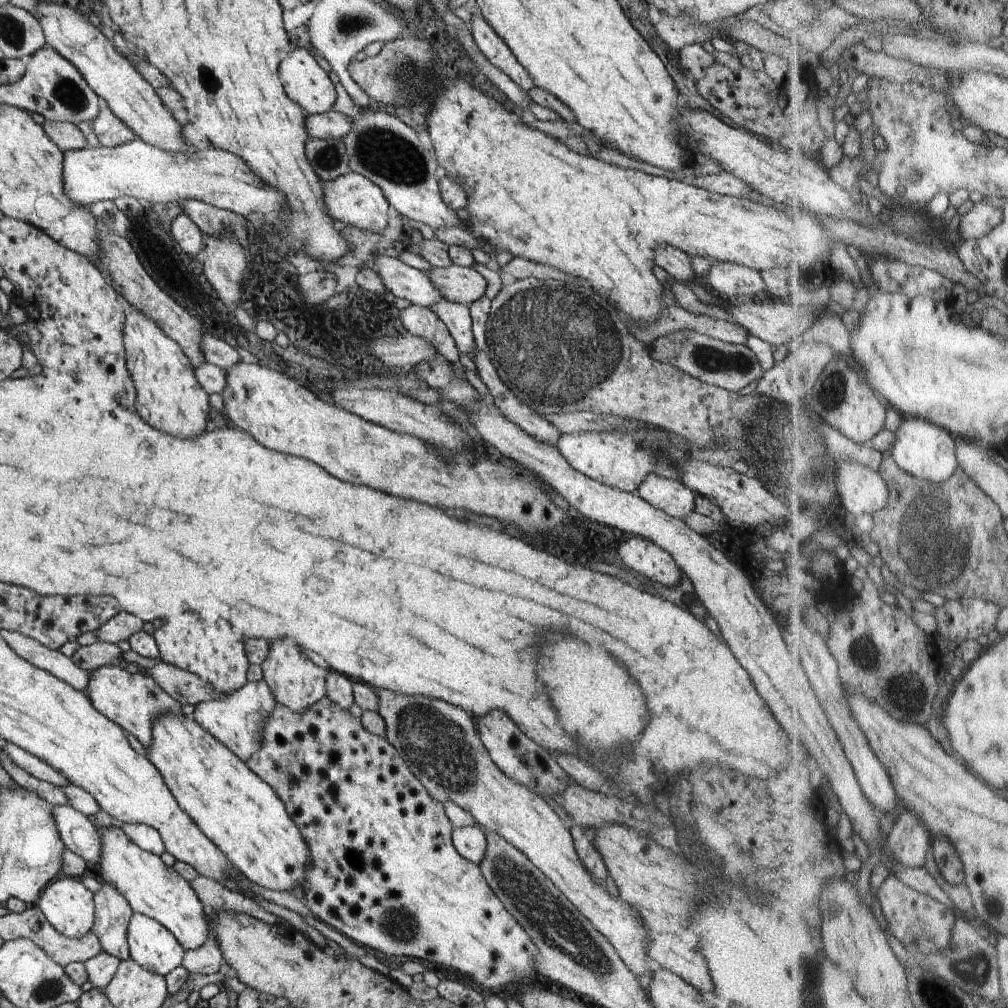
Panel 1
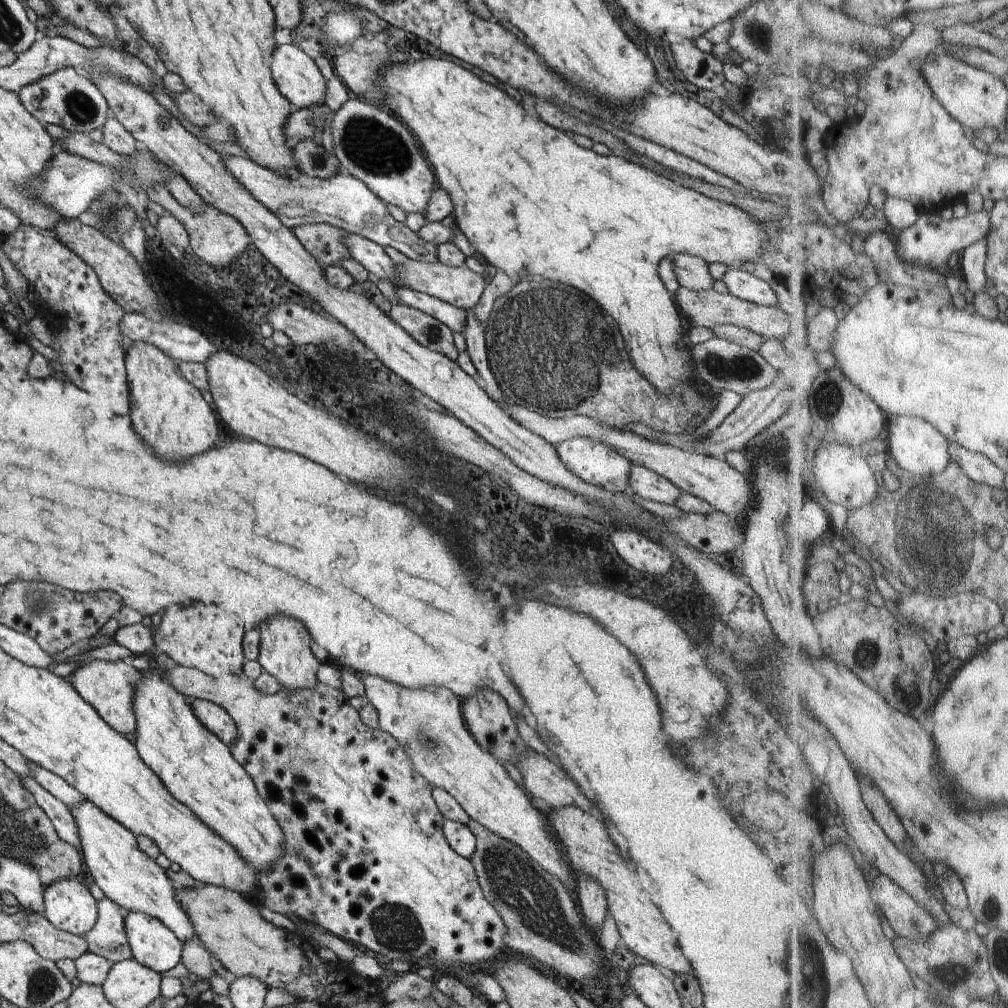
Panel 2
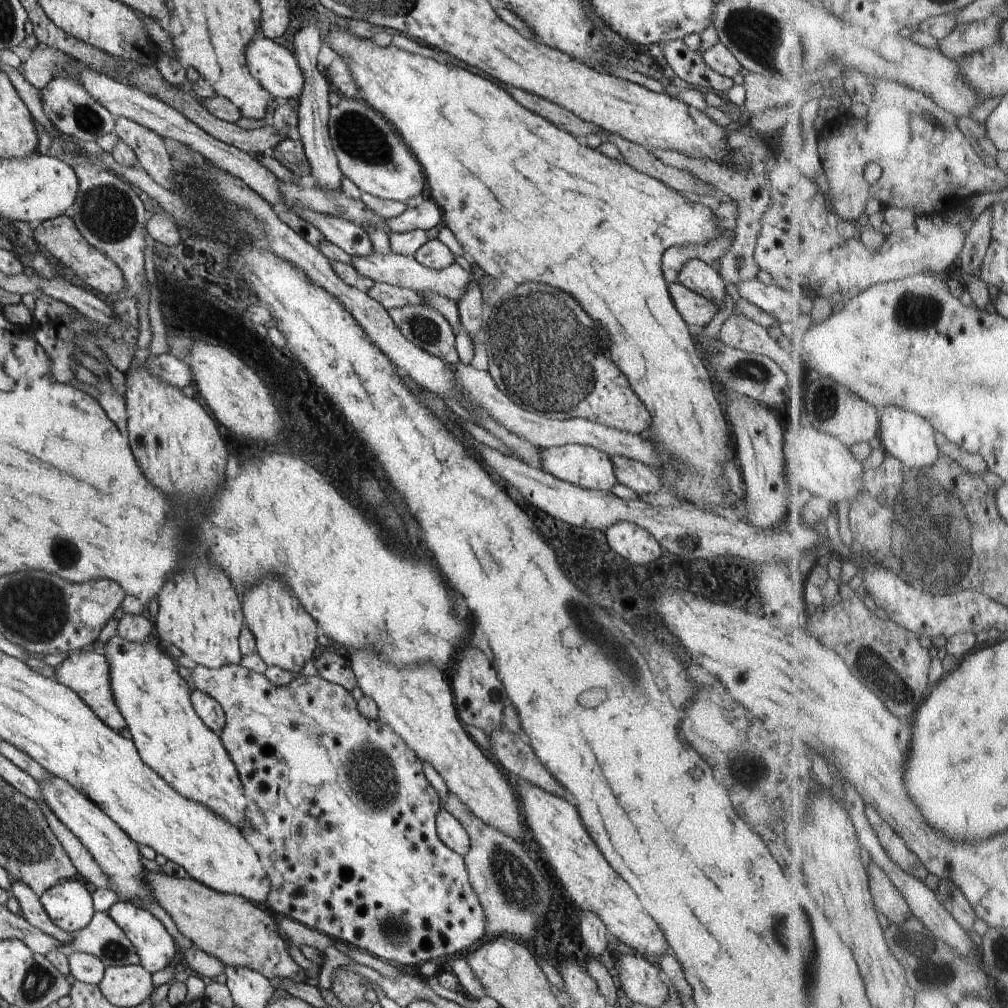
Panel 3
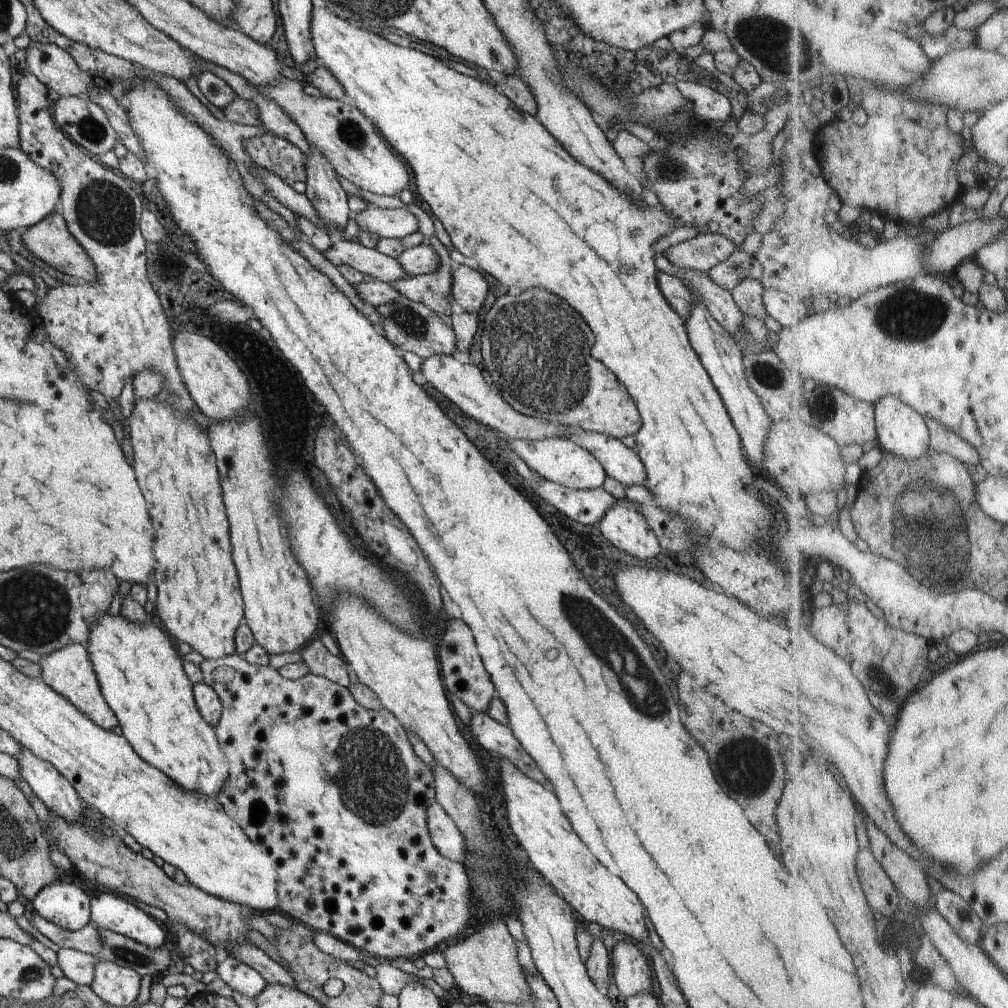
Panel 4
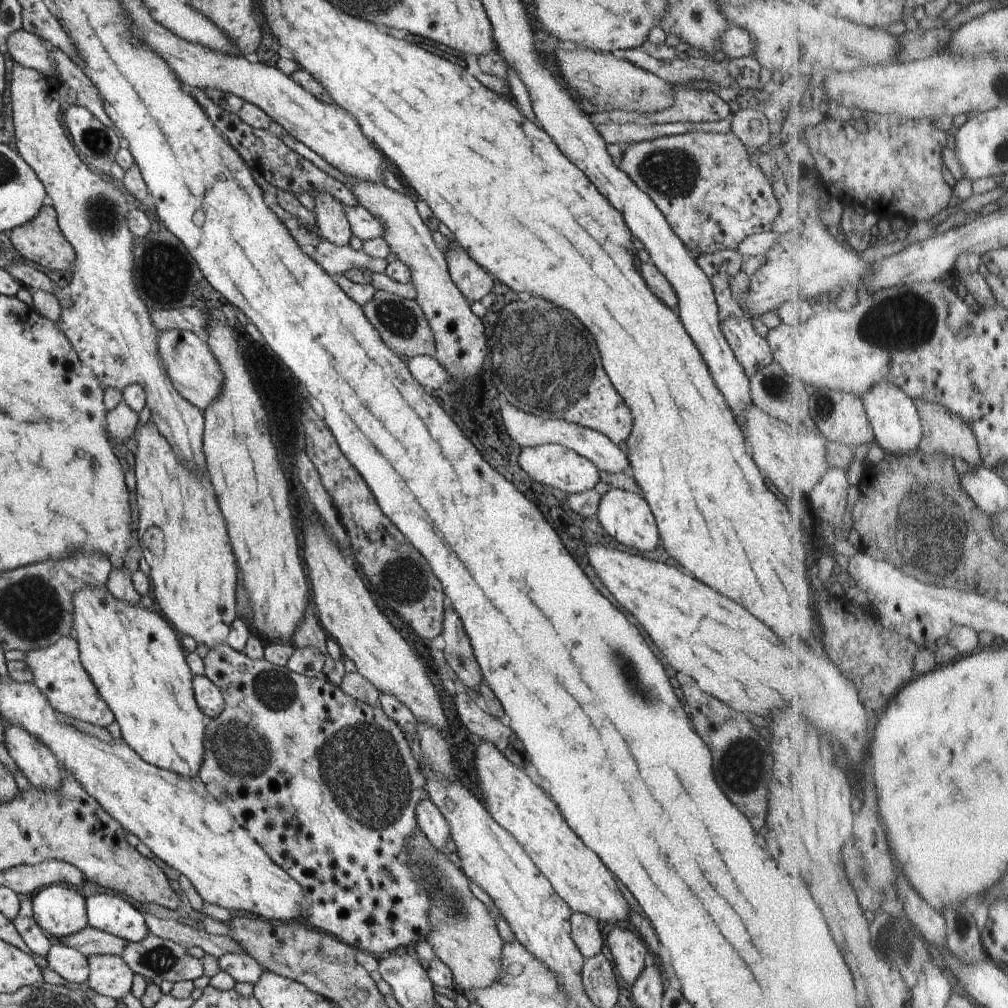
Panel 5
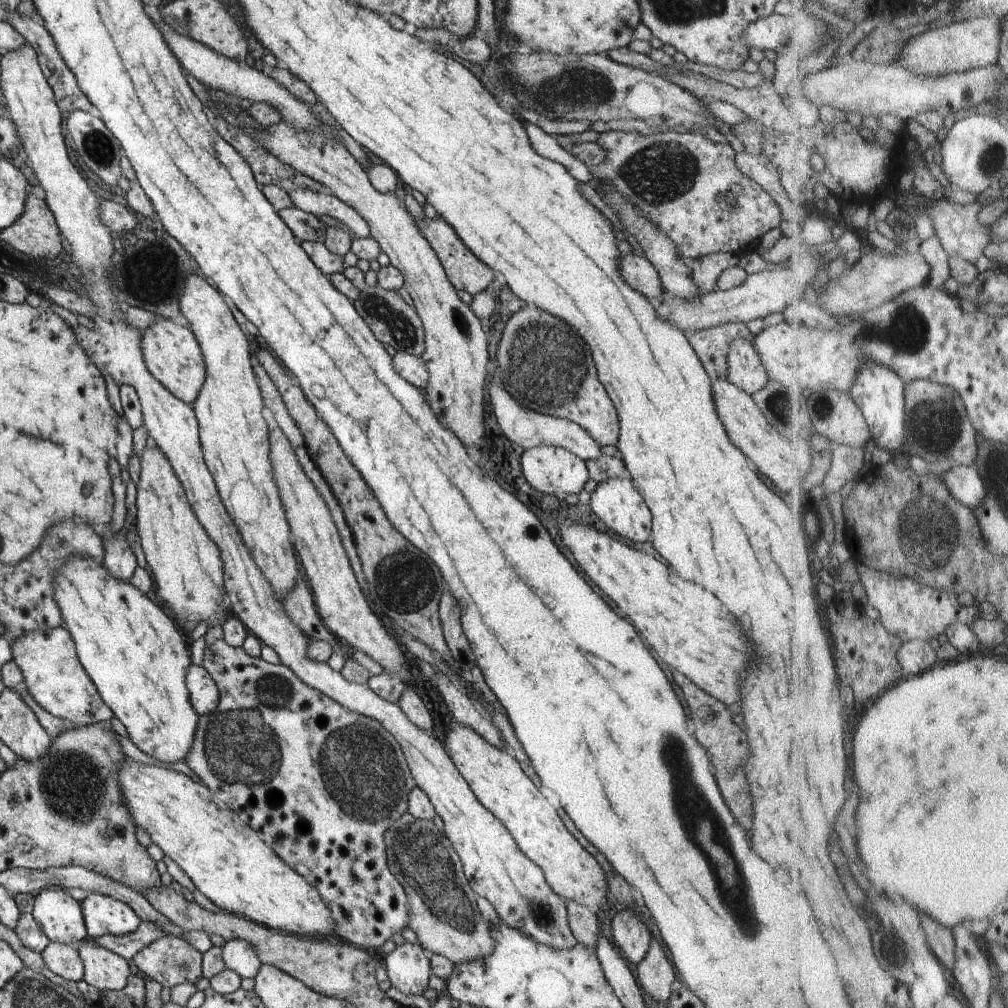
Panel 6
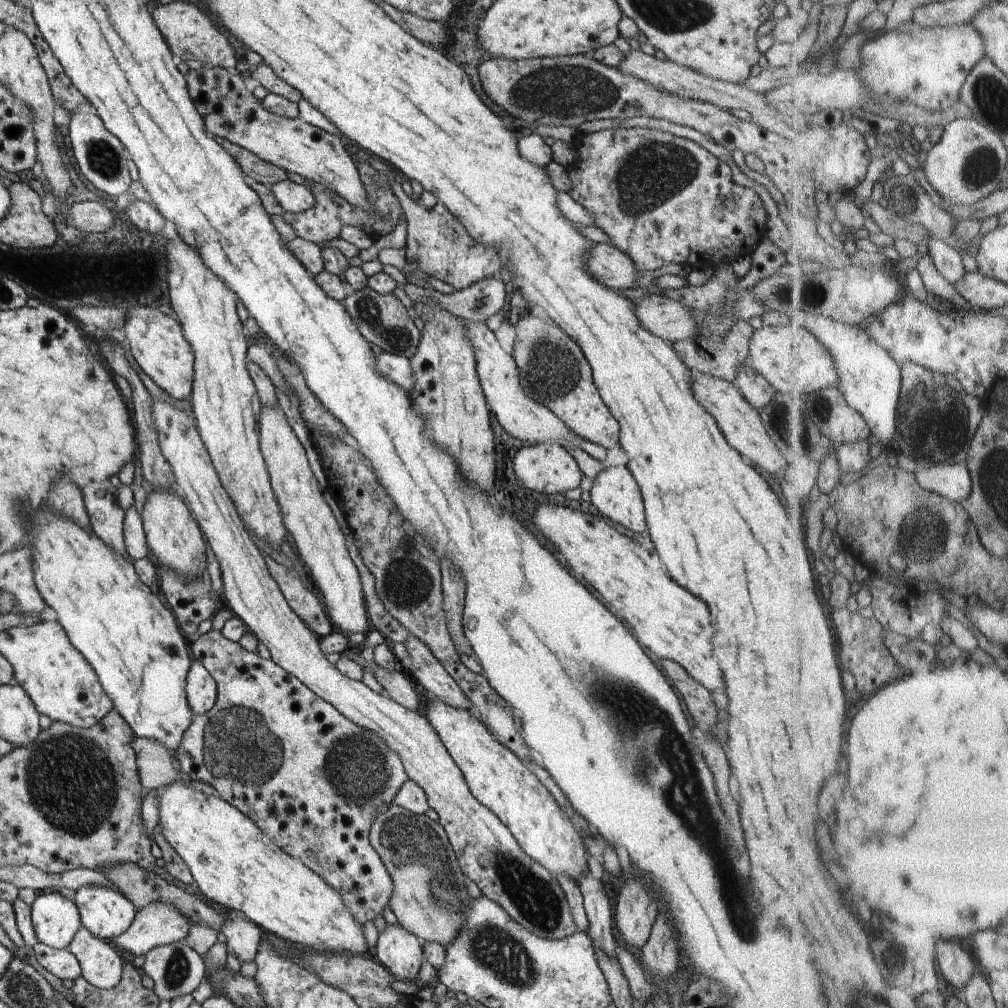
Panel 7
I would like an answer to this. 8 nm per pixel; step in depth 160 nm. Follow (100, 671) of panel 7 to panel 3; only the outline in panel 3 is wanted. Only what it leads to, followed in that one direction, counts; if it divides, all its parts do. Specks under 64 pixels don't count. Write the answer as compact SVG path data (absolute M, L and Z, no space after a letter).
M118 632L104 643L101 652L109 664L109 681L113 699L126 721L140 758L176 792L190 800L208 805L214 813L240 828L241 832L248 826L245 820L248 808L244 800L243 784L239 779L239 772L220 736L208 728L207 724L204 724L204 721L196 714L191 701L190 688L178 673L179 665L176 659L164 652L162 647L159 640L152 636L148 636L146 640L139 643L125 639Z

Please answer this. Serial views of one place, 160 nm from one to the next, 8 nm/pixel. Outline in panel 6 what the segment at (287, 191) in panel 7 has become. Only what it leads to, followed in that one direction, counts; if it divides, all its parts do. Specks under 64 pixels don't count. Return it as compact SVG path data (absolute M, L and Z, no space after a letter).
M296 189L289 193L291 202L304 212L317 216L332 216L343 222L356 236L365 239L371 236L366 221L347 204L331 193L314 192L310 189Z

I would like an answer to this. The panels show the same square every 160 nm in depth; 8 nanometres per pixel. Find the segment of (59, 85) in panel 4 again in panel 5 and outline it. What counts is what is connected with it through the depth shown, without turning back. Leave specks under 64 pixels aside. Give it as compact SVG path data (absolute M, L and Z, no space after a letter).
M26 29L15 30L2 42L16 63L41 72L48 79L57 77L53 61L49 57L50 45Z

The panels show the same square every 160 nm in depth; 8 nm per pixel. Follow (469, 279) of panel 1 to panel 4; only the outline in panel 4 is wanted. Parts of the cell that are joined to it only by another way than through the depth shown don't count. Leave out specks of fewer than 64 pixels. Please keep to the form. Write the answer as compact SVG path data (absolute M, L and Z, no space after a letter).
M334 238L331 248L322 253L334 266L348 265L359 270L363 275L373 276L378 281L389 284L408 277L395 258L368 248L360 242L347 241L344 238Z

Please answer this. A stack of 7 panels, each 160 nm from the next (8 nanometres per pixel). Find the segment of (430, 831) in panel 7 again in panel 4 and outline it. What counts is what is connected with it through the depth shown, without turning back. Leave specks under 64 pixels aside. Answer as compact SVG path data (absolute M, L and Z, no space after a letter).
M500 916L474 930L470 936L461 937L454 944L444 945L440 952L445 957L447 969L456 984L470 996L478 996L488 1002L495 1000L505 1003L529 1003L531 991L526 977L518 963L514 938L508 932Z

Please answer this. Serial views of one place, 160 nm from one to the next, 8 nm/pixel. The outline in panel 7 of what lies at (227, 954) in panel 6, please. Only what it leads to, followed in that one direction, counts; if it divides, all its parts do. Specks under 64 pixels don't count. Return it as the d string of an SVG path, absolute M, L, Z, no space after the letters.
M225 911L226 920L220 930L226 935L228 953L234 953L242 963L252 962L264 931L242 911Z

